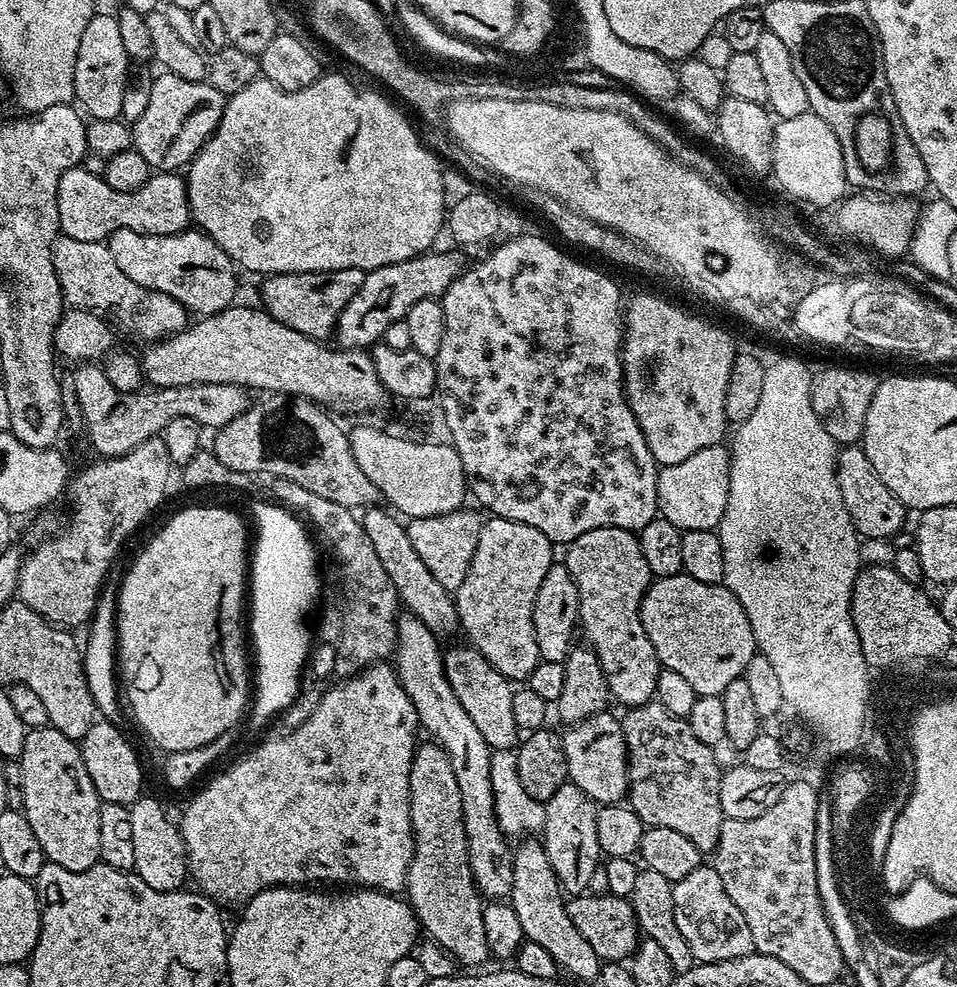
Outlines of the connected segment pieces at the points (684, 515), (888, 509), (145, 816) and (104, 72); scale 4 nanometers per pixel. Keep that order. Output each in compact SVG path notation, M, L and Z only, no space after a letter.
M723 443L690 454L686 462L663 465L656 474L659 515L684 532L690 530L719 529L720 519L726 510L726 498L730 494L730 466L732 457Z
M844 446L836 454L836 477L838 490L842 490L842 502L846 502L846 510L854 522L857 532L865 541L884 540L892 536L904 524L906 509L904 503L894 494L890 494L886 482L878 478L874 466L866 458L863 447Z
M140 794L135 797L136 801L131 801L128 813L130 814L130 827L134 837L134 871L146 886L153 890L162 890L163 892L179 892L185 887L189 879L188 874L188 851L184 848L184 839L180 837L180 829L173 823L169 823L165 817L164 804L156 801L149 794Z
M94 14L90 22L86 22L86 30L82 30L82 42L78 42L78 54L74 62L74 90L79 107L91 119L115 120L122 110L122 94L128 85L130 61L115 15L100 15Z

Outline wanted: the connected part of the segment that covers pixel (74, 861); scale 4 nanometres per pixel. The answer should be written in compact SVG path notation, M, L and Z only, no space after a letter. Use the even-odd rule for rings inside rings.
M51 726L31 729L18 757L18 767L24 791L23 814L38 842L42 842L45 861L71 872L81 872L98 863L98 814L102 796L94 790L90 774L86 774L79 743Z

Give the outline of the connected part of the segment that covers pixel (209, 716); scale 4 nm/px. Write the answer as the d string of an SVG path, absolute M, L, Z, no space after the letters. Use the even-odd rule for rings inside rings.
M184 508L144 549L140 552L140 557L132 564L132 569L123 573L123 580L120 583L118 591L118 672L122 677L122 688L128 691L128 704L132 707L132 712L136 715L136 720L140 723L140 728L157 744L158 747L164 748L165 753L177 752L178 750L194 750L194 746L202 746L206 742L210 742L214 738L218 738L218 734L223 732L231 732L237 726L240 715L246 712L246 705L250 700L250 676L244 673L244 644L246 648L246 632L242 627L240 629L240 611L246 608L246 565L250 560L250 532L244 529L244 524L240 521L240 516L236 512L231 512L228 508Z

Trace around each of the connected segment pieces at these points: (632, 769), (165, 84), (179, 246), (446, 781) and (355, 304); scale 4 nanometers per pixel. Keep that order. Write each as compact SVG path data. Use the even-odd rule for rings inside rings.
M640 704L637 708L628 708L625 713L622 723L624 741L628 744L627 803L645 826L674 830L690 838L700 853L715 853L726 817L722 810L722 767L712 753L715 752L713 745L701 742L694 735L694 730L690 730L687 719L670 714L670 710L661 704Z
M165 71L159 75L152 80L150 102L146 102L142 118L131 125L132 147L146 158L149 169L179 173L187 169L214 134L224 113L226 98L204 80L186 82L186 78Z
M123 228L112 232L106 243L118 268L132 282L174 298L191 313L212 315L231 307L235 301L235 263L207 233L185 230L177 235L143 235Z
M435 742L421 743L416 751L412 753L412 765L410 766L410 818L412 819L412 861L408 867L408 879L406 881L406 899L412 905L412 913L415 914L419 927L428 931L427 939L443 948L457 965L465 964L465 969L472 970L475 964L489 963L490 953L486 942L486 930L482 927L482 910L484 904L479 892L476 891L476 883L470 870L468 861L468 847L466 846L466 830L462 822L462 794L458 794L458 778L454 778L454 770L450 766L450 758L446 750Z
M456 250L448 253L429 251L409 260L394 262L390 266L365 271L358 294L346 302L340 321L336 323L335 343L340 348L371 349L383 337L386 326L403 320L414 302L443 297L445 290L459 278L466 267L465 261L460 261L459 254Z

